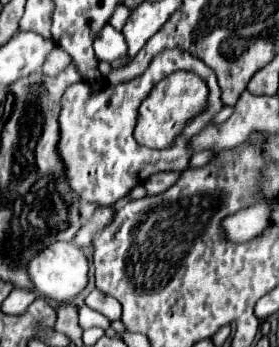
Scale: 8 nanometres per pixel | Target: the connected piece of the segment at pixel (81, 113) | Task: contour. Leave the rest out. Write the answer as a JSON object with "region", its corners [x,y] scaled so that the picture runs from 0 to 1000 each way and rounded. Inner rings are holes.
{"region":[[[642,138],[620,144],[584,144],[520,213],[477,225],[470,236],[441,236],[427,248],[384,248],[376,259],[326,259],[312,236],[262,242],[240,265],[233,282],[219,288],[219,334],[211,334],[211,363],[219,363],[219,455],[233,455],[233,473],[247,484],[247,513],[262,524],[262,548],[290,559],[297,576],[312,582],[348,582],[355,594],[398,594],[448,571],[462,548],[491,530],[513,530],[534,507],[591,490],[649,496],[670,484],[677,467],[677,432],[670,409],[685,392],[713,386],[720,369],[735,369],[756,340],[799,311],[792,300],[792,259],[778,248],[778,225],[749,190],[735,190],[720,173],[692,167],[677,150],[656,150]],[[620,202],[692,202],[706,219],[735,219],[735,242],[749,254],[749,288],[735,317],[713,323],[656,375],[627,409],[591,427],[591,432],[548,432],[520,427],[484,409],[477,398],[477,369],[491,346],[491,305],[513,294],[513,282],[534,271],[534,259],[591,219],[606,219]]]}

